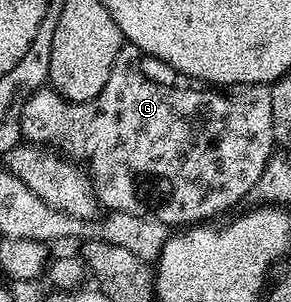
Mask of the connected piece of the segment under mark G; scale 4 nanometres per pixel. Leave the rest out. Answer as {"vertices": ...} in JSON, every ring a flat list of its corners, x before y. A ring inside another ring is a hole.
{"vertices":[[128,44,122,45,121,51,119,52,119,56,115,56,115,64,111,68,111,76,107,76,107,84,103,84,103,92,99,92,99,96,94,98,92,102,69,102,63,97,63,95,57,93,56,90,52,88,42,88,36,90,31,97,29,97,26,102,21,106,19,111,19,117,21,119,21,137,24,139,26,143,35,145,35,146,48,146,49,149,57,151,57,153,61,154,63,157,69,159,71,162,75,162,78,164,86,164,85,162,89,162,88,169,91,171,91,177,93,180,93,191,97,194,97,201,100,203,102,207,106,211,114,210,115,212,127,212,131,216,143,216,144,218,154,218,155,220,159,220,163,224,167,224,170,228,185,228,190,224,205,224,210,220,216,219,213,218,216,214,225,214,228,215,230,211,229,209,232,206,237,206,242,201,243,203,248,199,249,193,251,192,251,188,255,188,255,184,259,184,259,176,263,176,263,168,266,164,269,163,269,158,275,153,275,145,272,138,272,116,271,116,271,92,270,87,268,85,256,82,255,84,235,84,235,88,231,88,233,90,233,96,229,96,229,92,215,92,211,91,210,94,197,94,197,92,175,92,177,90,177,80,179,80,179,88,185,88,185,86,181,86,181,73,175,68,171,68,171,64,167,64,163,60,159,60,155,56,151,56,147,52,143,52,137,46,130,46],[141,74,163,74,161,76,161,86,165,86,165,88,161,88,161,86,155,86,155,84,151,84,151,82,147,82],[193,130,205,130,213,140,203,140,205,144,201,144,201,140,197,138,193,138,191,134,193,134]]}

